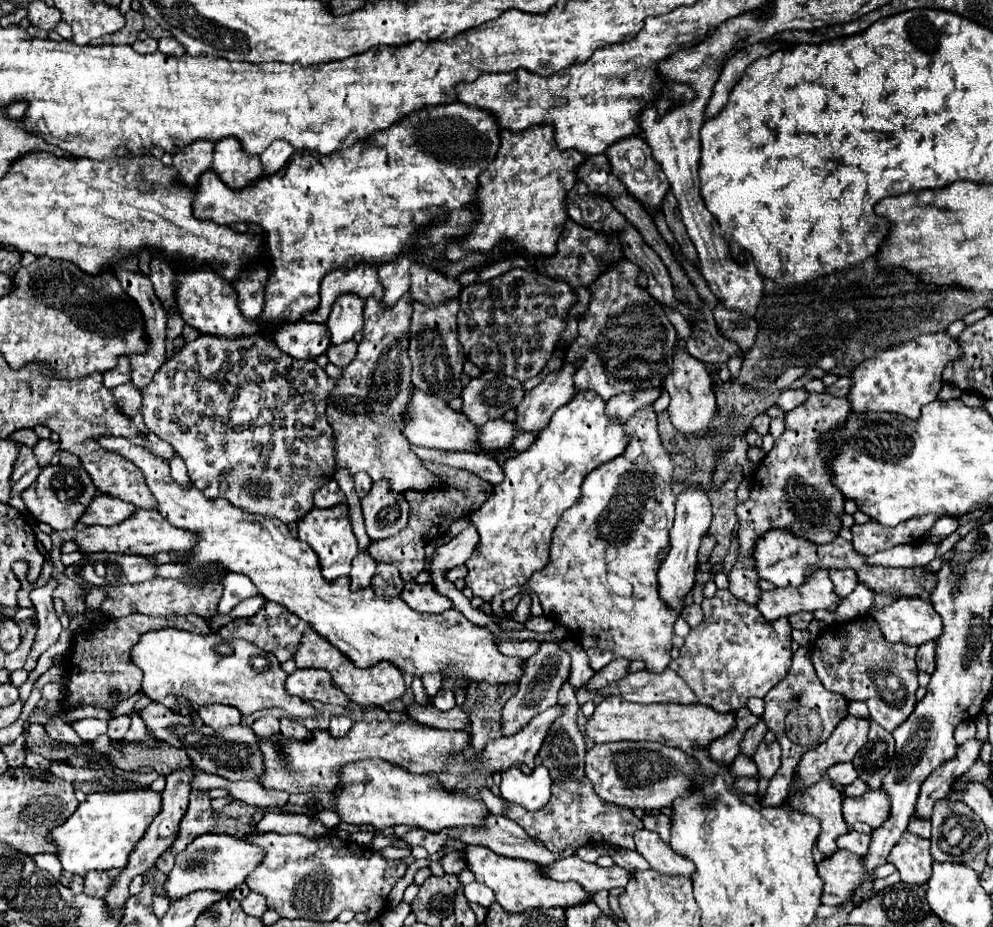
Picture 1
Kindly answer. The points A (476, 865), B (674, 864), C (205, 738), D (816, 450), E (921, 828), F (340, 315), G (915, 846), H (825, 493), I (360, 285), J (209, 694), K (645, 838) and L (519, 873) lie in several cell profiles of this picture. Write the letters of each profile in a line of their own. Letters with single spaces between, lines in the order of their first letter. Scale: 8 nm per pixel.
A L
B K
C
D H
E
F
G
I
J

